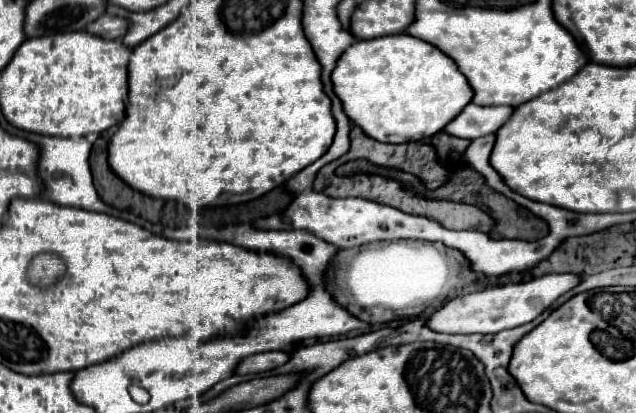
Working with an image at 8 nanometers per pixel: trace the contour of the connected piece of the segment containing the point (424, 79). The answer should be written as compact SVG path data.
M408 34L356 40L336 62L336 68L332 72L332 84L336 96L342 102L344 114L354 124L358 124L366 136L388 144L402 144L434 136L450 120L454 120L472 100L472 88L468 86L468 80L458 70L454 60L440 52L436 46Z

